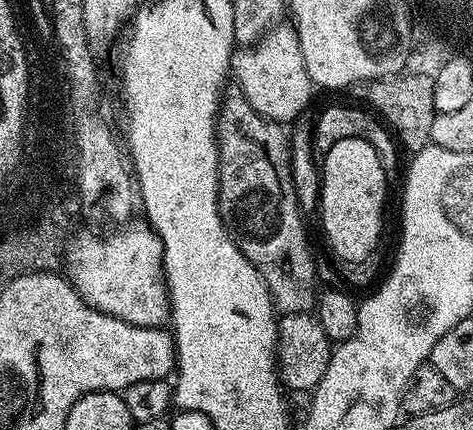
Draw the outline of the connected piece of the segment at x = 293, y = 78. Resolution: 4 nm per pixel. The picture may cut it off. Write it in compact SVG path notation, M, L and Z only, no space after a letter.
M279 24L269 30L255 46L235 49L230 68L233 81L234 78L238 81L235 82L237 89L242 91L248 104L252 104L258 114L263 114L272 122L290 124L307 113L312 83L293 25Z

